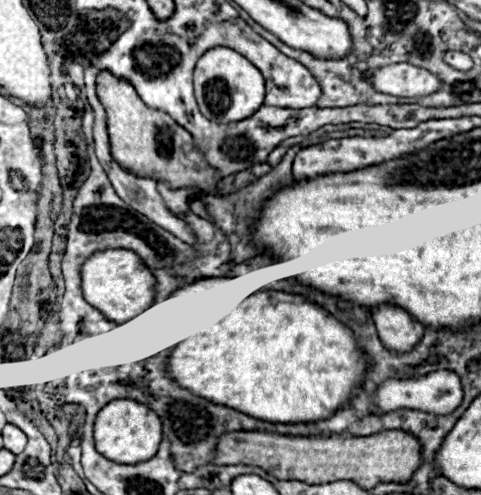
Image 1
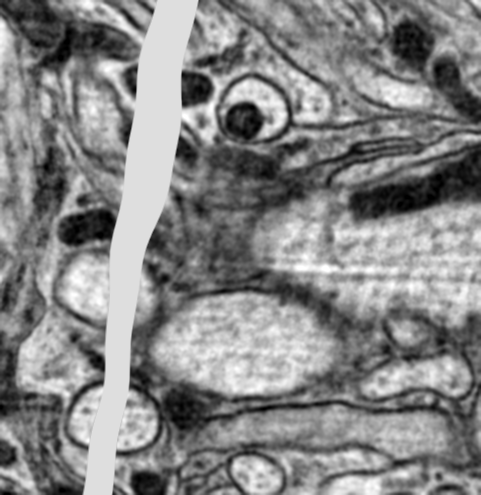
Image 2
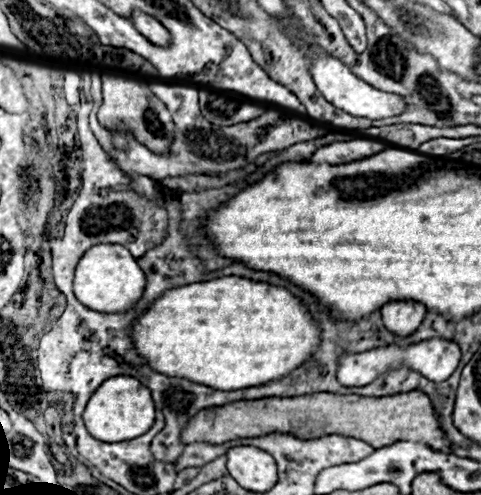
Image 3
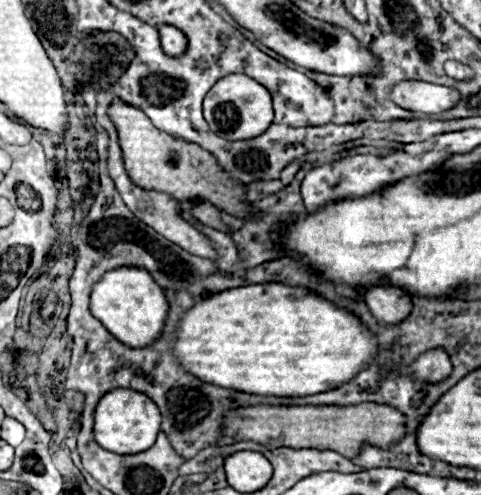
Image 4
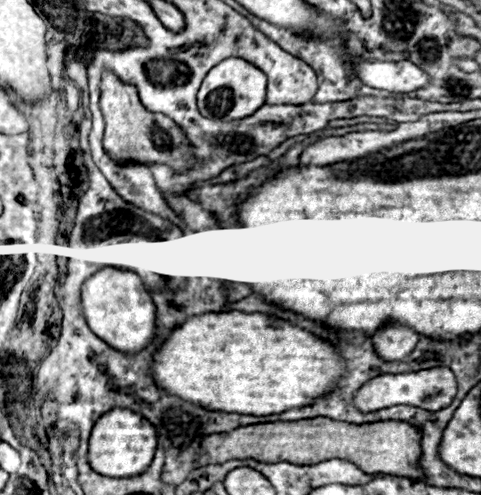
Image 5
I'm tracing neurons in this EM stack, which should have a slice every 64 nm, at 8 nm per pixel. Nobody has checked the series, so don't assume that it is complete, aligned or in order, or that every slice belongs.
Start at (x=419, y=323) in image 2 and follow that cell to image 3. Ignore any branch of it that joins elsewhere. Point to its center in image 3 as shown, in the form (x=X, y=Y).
(x=404, y=318)

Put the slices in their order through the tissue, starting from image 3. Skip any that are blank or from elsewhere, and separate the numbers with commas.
3, 2, 5, 1, 4

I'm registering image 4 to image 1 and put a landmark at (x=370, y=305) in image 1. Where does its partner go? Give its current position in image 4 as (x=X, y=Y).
(x=366, y=294)

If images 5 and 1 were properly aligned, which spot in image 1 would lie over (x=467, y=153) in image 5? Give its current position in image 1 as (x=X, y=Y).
(x=464, y=163)

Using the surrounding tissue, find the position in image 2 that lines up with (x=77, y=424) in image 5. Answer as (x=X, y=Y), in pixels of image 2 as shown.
(x=57, y=396)

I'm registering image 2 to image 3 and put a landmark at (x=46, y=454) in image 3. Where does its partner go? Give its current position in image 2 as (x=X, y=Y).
(x=26, y=459)

